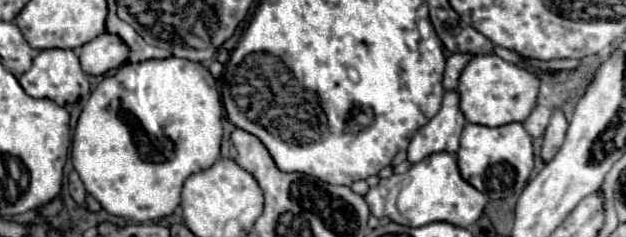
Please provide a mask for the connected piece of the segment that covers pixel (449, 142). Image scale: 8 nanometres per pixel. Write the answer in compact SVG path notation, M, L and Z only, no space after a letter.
M446 91L438 115L432 117L428 125L418 129L416 135L412 137L408 147L408 161L418 163L424 157L438 151L456 153L464 125L466 119L460 111L458 91Z

